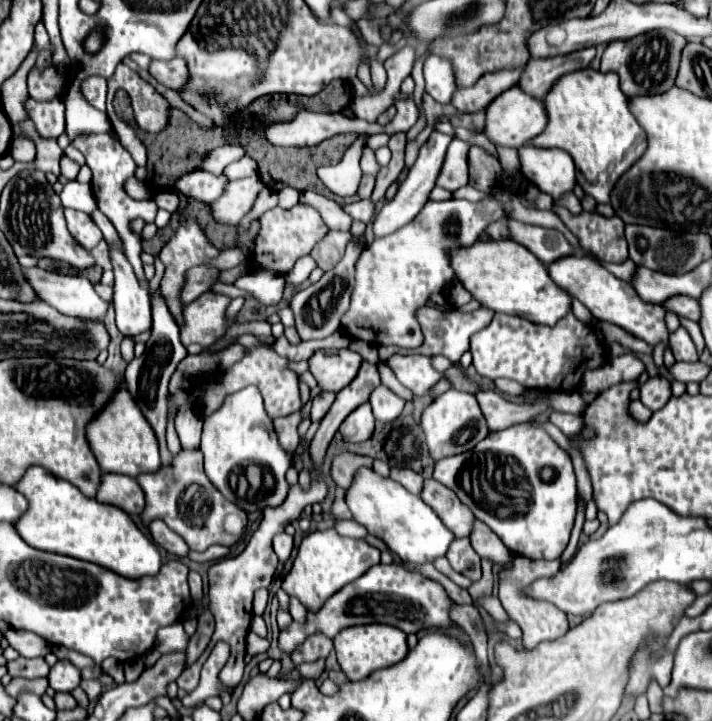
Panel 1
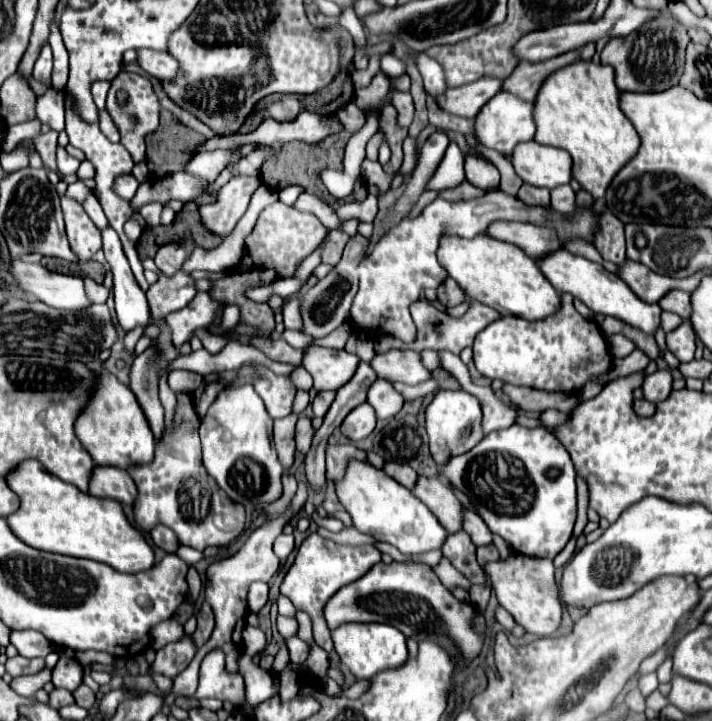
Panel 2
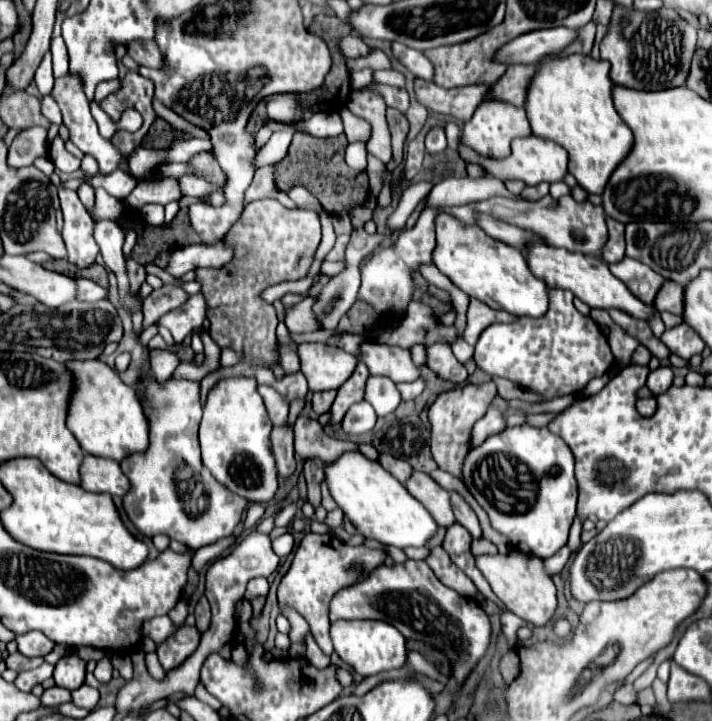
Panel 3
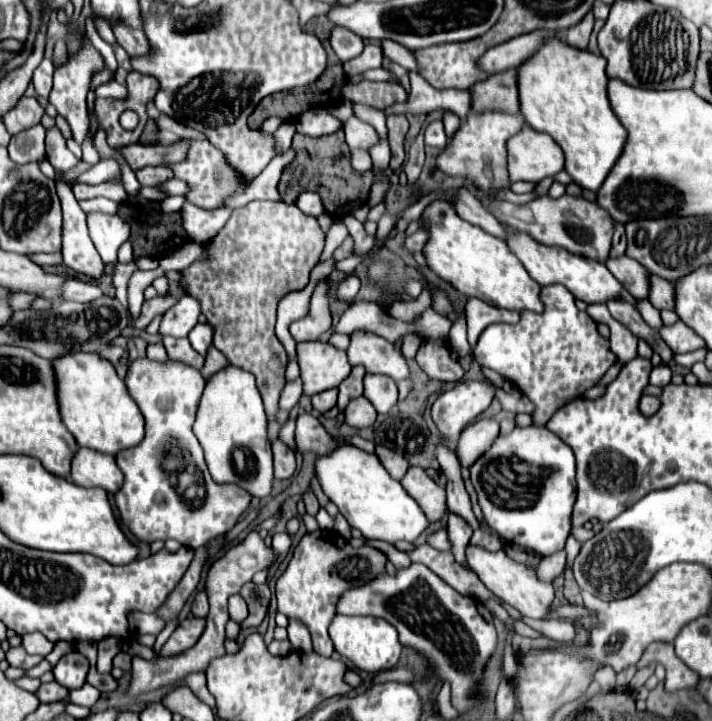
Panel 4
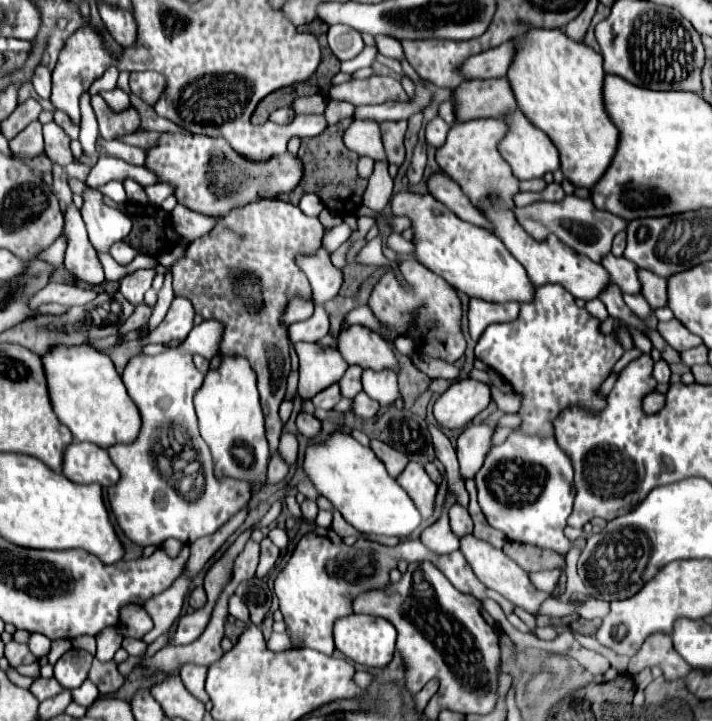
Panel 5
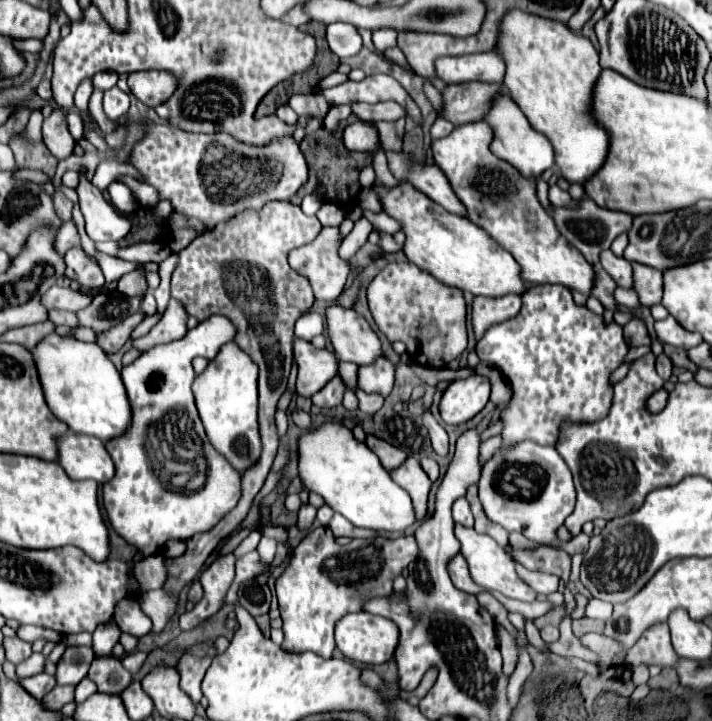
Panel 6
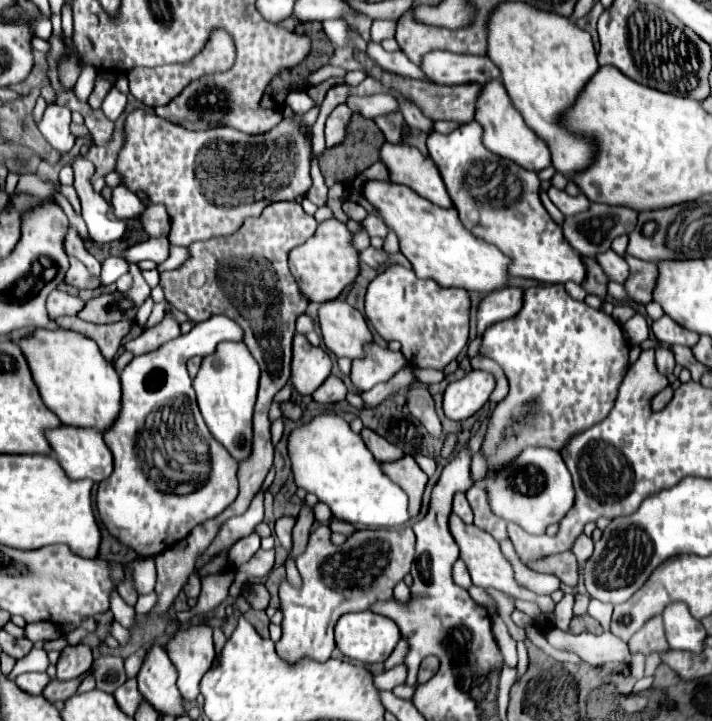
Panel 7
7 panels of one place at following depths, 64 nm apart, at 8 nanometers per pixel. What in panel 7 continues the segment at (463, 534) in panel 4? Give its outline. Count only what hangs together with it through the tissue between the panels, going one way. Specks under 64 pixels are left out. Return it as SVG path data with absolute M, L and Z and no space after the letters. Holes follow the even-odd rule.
M456 492L454 494L454 504L452 504L452 510L464 520L464 522L472 522L472 508L470 508L470 504L468 504L468 500L466 500L466 496L462 494L462 492Z

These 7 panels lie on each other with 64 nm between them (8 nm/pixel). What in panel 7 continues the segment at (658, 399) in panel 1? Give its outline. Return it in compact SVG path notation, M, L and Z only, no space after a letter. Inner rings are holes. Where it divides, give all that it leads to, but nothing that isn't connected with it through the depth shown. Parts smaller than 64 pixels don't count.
M658 348L658 350L656 350L656 366L658 366L660 372L670 374L670 372L674 370L674 366L676 366L672 350L668 350L668 348Z

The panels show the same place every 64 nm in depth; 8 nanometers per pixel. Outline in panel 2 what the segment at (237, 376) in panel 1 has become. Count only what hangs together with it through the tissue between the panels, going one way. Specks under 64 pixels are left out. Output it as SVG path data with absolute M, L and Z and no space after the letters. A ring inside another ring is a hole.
M244 364L242 366L242 374L234 384L254 384L256 392L260 394L260 398L266 404L268 414L276 420L276 418L284 418L292 412L292 402L294 402L294 386L290 382L288 376L276 376L274 372L258 366L258 364ZM254 372L258 374L258 378L254 378Z

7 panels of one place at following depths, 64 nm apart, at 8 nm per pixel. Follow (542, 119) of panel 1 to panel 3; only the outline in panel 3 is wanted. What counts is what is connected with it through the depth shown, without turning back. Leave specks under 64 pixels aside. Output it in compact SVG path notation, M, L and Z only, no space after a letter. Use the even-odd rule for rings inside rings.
M486 100L480 104L480 108L476 108L474 116L464 124L462 136L460 136L460 144L472 148L474 152L478 152L480 156L490 156L490 158L506 158L510 152L510 142L518 136L528 136L530 132L530 124L526 118L526 110L524 108L516 108L504 102L496 102L496 100Z

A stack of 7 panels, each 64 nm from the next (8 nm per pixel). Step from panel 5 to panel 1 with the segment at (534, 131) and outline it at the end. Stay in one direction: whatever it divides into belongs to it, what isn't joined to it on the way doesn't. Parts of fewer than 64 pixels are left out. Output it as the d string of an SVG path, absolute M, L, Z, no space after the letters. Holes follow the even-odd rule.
M524 144L518 148L520 172L552 198L560 198L576 184L574 162L568 152Z

